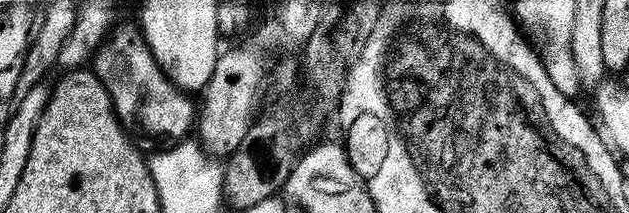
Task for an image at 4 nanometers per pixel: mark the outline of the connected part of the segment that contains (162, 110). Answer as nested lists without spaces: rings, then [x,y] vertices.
[[[119,24],[111,28],[106,35],[106,40],[99,45],[96,52],[92,55],[92,71],[104,83],[104,87],[110,96],[110,102],[114,104],[114,113],[123,126],[131,127],[135,125],[142,133],[147,133],[150,137],[174,137],[170,139],[182,139],[187,136],[186,133],[195,128],[196,125],[196,101],[194,101],[189,92],[173,85],[166,78],[166,73],[156,63],[152,51],[148,47],[145,37],[142,35],[141,28],[130,25]]]

